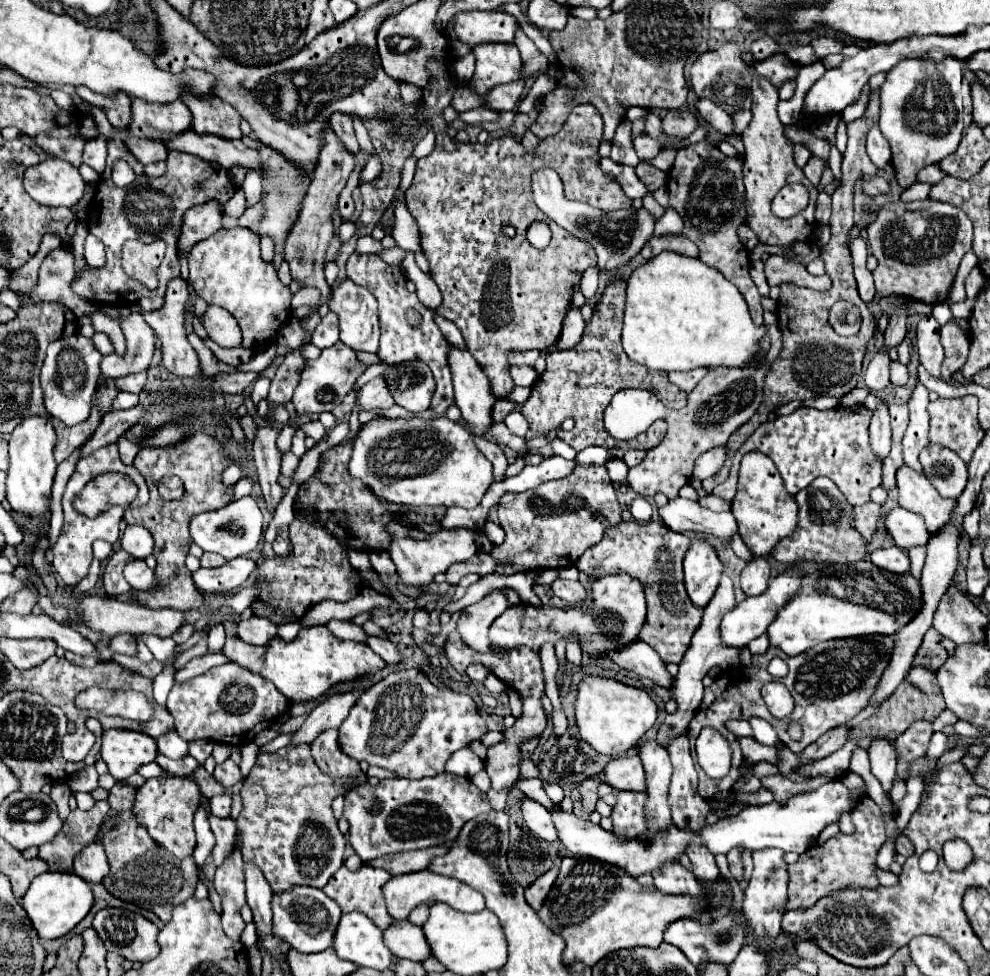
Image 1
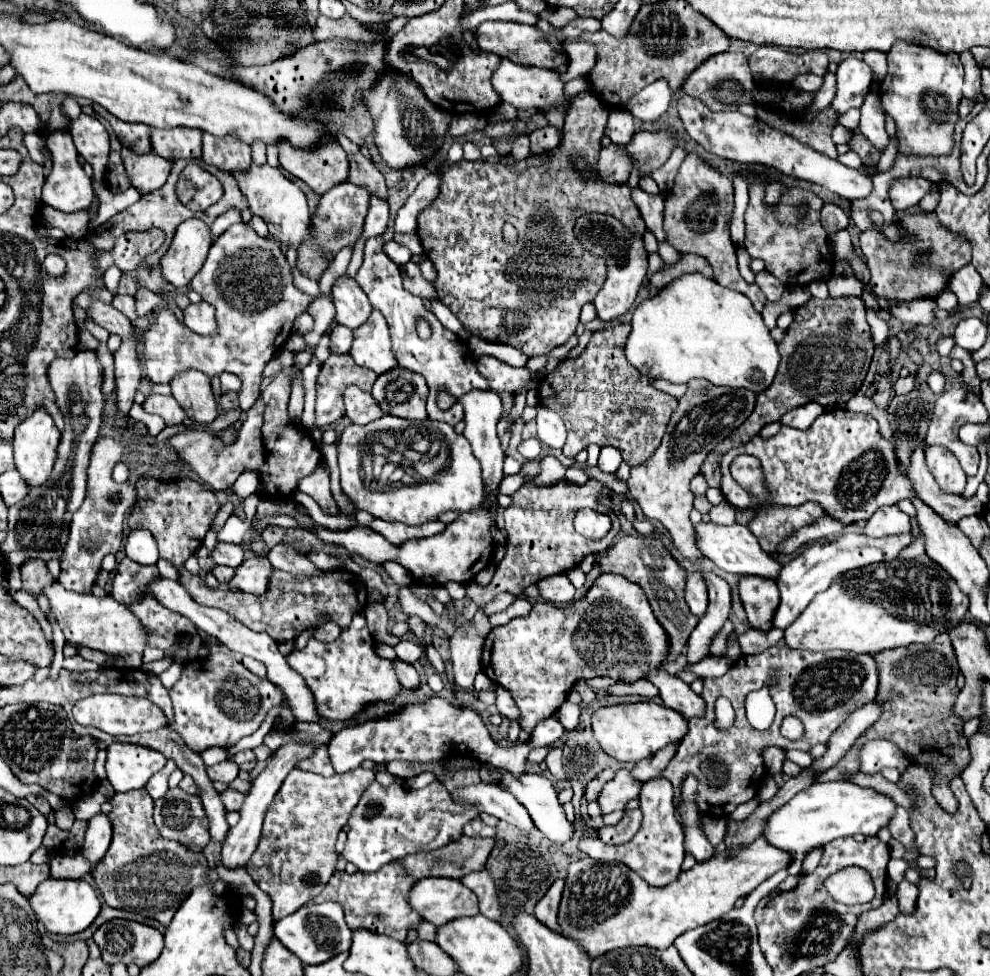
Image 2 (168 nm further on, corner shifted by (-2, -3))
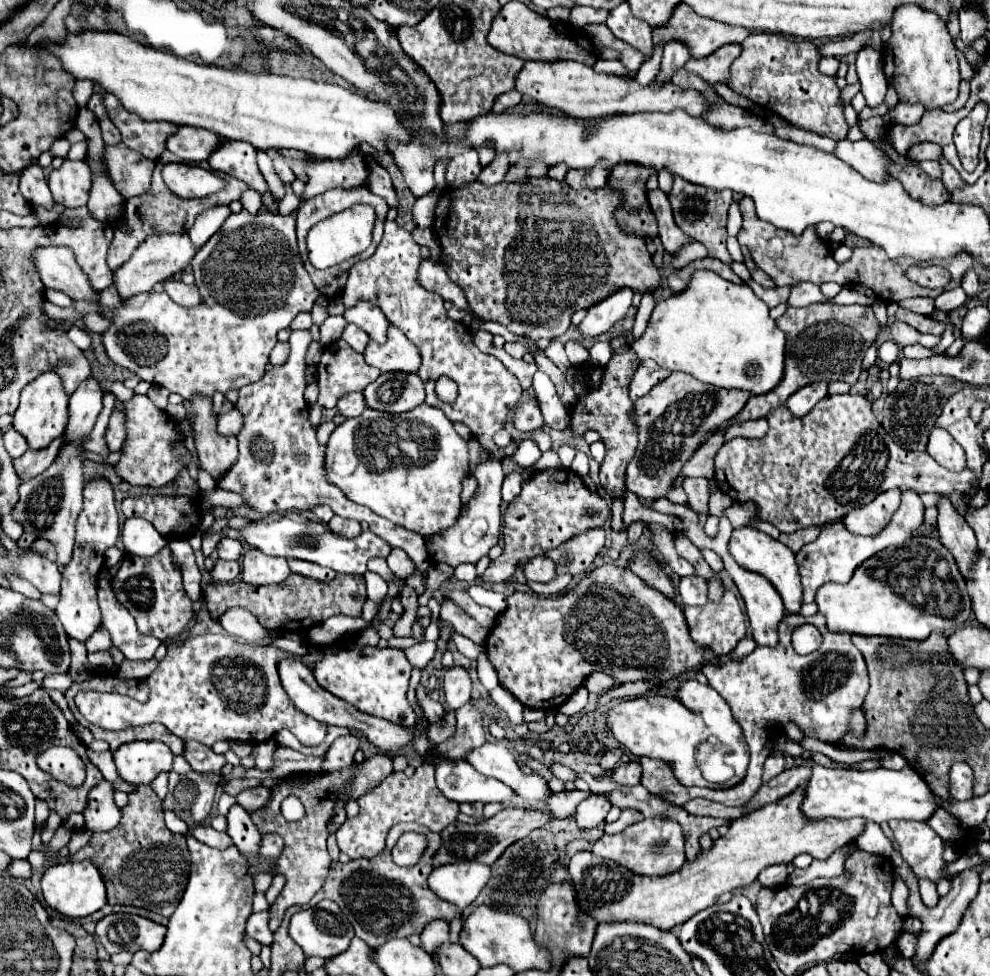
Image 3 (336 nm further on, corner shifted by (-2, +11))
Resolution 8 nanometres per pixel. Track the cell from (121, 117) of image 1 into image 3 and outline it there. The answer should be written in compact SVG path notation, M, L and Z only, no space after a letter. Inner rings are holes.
M104 95L104 107L112 123L122 133L122 143L148 159L158 159L166 149L166 137L176 131L174 123L144 121L134 113L128 113L114 95Z

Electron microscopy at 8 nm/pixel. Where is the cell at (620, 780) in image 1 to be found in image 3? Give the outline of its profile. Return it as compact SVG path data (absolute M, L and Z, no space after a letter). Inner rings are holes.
M596 793L596 795L590 795L588 799L584 799L580 805L578 805L578 811L576 811L576 821L578 821L578 827L580 829L592 829L592 827L598 827L606 813L610 811L612 803L606 795L602 793Z

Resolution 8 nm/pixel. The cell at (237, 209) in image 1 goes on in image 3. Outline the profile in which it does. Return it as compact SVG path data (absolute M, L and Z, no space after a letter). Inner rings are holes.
M220 205L220 207L214 207L214 209L208 209L206 213L198 215L198 221L194 223L194 227L188 231L192 243L200 249L220 227L222 223L226 221L226 217L230 215L230 207L228 205Z

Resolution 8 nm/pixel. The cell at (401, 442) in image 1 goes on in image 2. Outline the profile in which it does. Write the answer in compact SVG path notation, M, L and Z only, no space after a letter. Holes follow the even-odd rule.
M382 415L380 419L368 425L348 425L338 441L338 467L340 467L340 483L344 495L354 503L356 509L370 513L382 521L400 521L406 525L422 525L428 521L438 521L444 511L474 511L480 507L484 491L482 491L482 473L478 467L478 459L474 459L470 451L470 443L464 435L456 435L448 423L424 419L424 421L406 421L392 415ZM372 457L376 461L394 463L394 471L382 477L380 471L372 471Z

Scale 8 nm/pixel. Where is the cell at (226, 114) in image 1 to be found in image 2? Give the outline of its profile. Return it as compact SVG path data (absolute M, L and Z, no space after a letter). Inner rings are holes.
M206 133L202 141L202 161L206 165L214 165L224 173L250 169L250 147L246 147L246 143L238 143L238 139L214 139Z

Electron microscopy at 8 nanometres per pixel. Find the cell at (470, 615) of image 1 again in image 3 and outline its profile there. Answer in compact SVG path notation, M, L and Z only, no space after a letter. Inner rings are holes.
M454 665L454 667L448 667L444 671L442 687L444 687L444 693L446 693L448 709L456 711L464 703L468 703L468 699L470 699L470 683L472 681L470 681L470 675L468 675L466 667Z

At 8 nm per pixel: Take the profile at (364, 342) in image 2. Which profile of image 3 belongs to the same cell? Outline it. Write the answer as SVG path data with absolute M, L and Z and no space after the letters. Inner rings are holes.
M392 323L386 337L388 339L382 345L376 345L376 341L368 341L364 349L366 363L378 367L382 373L388 371L416 373L420 365L420 353L418 349L414 349L412 341Z

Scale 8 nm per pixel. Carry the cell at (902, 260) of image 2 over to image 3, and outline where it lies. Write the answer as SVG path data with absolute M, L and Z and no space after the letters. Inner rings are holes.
M912 265L906 271L906 275L914 283L920 283L922 287L930 287L930 289L944 289L950 281L950 273L944 267L938 267L938 265L932 265L932 267Z

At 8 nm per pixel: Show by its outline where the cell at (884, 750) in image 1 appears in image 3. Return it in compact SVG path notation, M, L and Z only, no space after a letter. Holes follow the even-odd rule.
M890 821L890 829L900 845L900 855L918 877L936 881L942 877L942 839L924 821Z

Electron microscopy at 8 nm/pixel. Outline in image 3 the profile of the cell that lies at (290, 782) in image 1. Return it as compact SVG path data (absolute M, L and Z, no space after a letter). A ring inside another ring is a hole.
M352 763L350 769L340 769L338 773L320 773L320 775L312 775L306 777L298 783L278 783L270 789L270 805L266 805L266 809L256 809L252 813L252 821L258 827L258 831L262 835L266 833L278 833L284 839L284 849L282 855L276 857L272 861L272 873L274 875L284 875L286 877L286 885L280 891L280 895L276 897L274 905L270 907L270 929L276 931L278 925L282 923L284 911L292 905L304 905L308 903L314 893L322 887L328 869L330 869L330 855L326 849L326 837L328 837L328 823L334 815L336 803L340 799L340 793L344 793L350 787L350 781L354 779L354 769L358 767L358 763ZM288 795L296 795L300 797L300 801L306 807L306 815L302 821L298 823L288 823L282 813L280 813L280 803L284 797Z

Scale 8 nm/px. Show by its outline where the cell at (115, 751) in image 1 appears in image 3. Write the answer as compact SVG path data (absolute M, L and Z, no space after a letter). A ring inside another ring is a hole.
M130 741L112 751L118 775L130 785L150 783L158 773L170 771L172 751L160 741Z

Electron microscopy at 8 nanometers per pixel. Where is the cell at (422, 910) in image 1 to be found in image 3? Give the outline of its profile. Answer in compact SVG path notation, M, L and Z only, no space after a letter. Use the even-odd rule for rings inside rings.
M430 921L430 925L426 925L426 929L422 931L422 947L432 953L438 945L442 945L444 941L450 939L450 923L448 921Z

